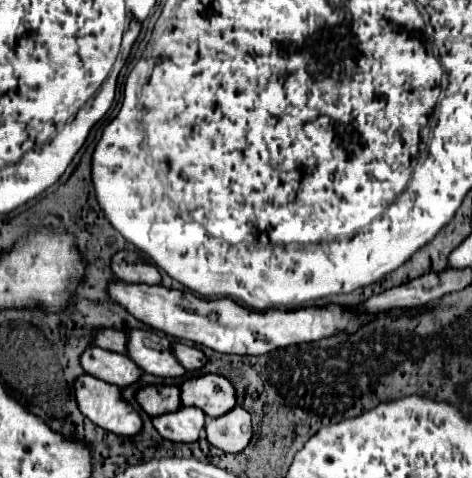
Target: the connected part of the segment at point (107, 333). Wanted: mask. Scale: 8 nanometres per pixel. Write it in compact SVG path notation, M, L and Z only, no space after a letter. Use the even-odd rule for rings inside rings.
M100 330L96 334L94 340L96 346L110 350L110 352L118 352L118 354L126 354L126 346L128 346L128 334L126 332L118 332L118 330Z

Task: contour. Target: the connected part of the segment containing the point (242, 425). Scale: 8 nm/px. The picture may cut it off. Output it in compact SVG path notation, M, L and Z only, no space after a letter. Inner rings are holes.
M236 406L232 412L208 420L206 440L224 452L242 452L252 440L252 420L250 414Z

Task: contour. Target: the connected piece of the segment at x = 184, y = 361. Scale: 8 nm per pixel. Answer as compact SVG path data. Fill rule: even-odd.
M174 344L174 352L180 358L180 364L186 370L200 370L208 360L204 356L202 350L194 348L194 346L186 346L186 344Z

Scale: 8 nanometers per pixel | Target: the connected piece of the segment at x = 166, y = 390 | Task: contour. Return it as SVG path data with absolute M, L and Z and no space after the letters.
M144 386L136 398L142 410L150 416L174 412L182 406L180 386Z

